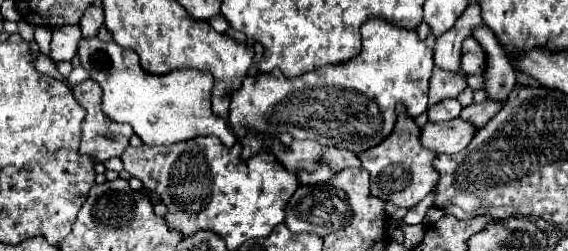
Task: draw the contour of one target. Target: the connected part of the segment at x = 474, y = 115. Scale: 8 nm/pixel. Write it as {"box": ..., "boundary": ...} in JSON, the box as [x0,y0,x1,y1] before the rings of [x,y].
{"box":[460,98,502,128],"boundary":[[[486,98],[484,102],[480,104],[472,104],[472,106],[466,106],[462,112],[460,112],[460,118],[466,118],[470,120],[476,128],[482,128],[494,114],[498,114],[498,110],[502,108],[502,102],[488,102],[490,98]]]}

